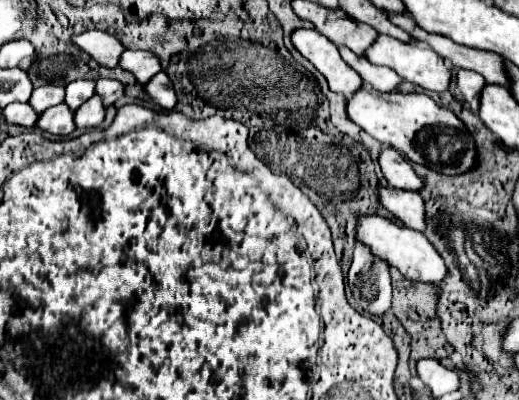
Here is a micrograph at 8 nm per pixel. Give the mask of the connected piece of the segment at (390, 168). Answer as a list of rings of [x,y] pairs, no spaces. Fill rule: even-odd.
[[[383,149],[379,157],[381,171],[391,187],[407,189],[407,191],[421,191],[423,183],[409,165],[409,161],[395,149]]]

